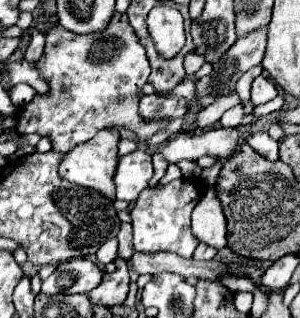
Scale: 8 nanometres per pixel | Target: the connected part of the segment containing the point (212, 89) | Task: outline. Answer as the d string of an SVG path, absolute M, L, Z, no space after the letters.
M267 26L237 38L237 42L213 64L213 72L197 82L197 98L209 106L215 98L235 90L235 82L249 68L259 66L267 46Z

